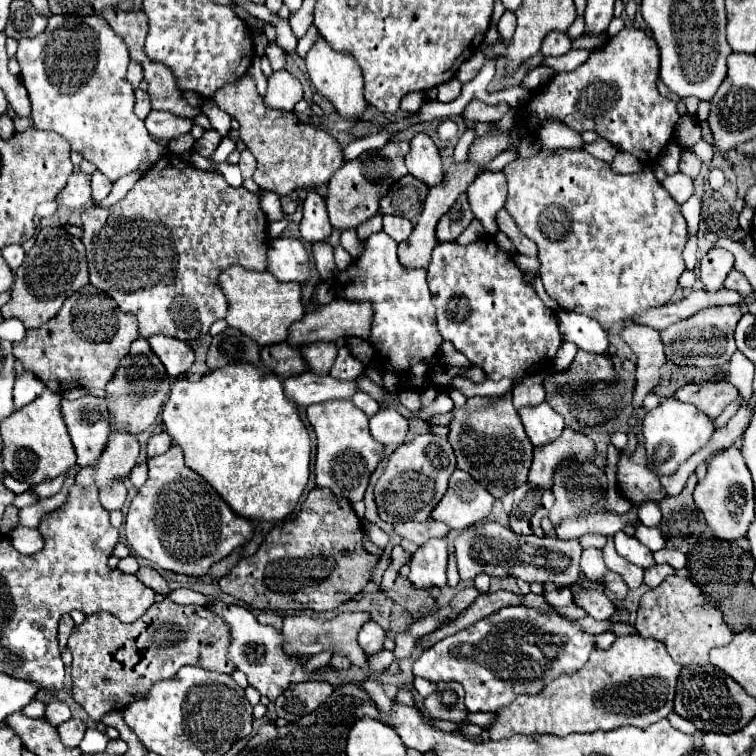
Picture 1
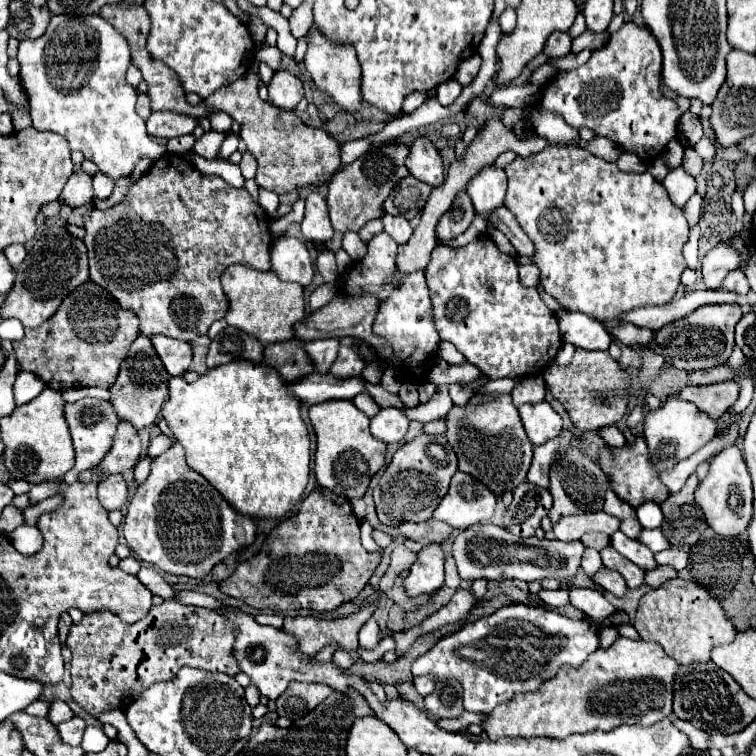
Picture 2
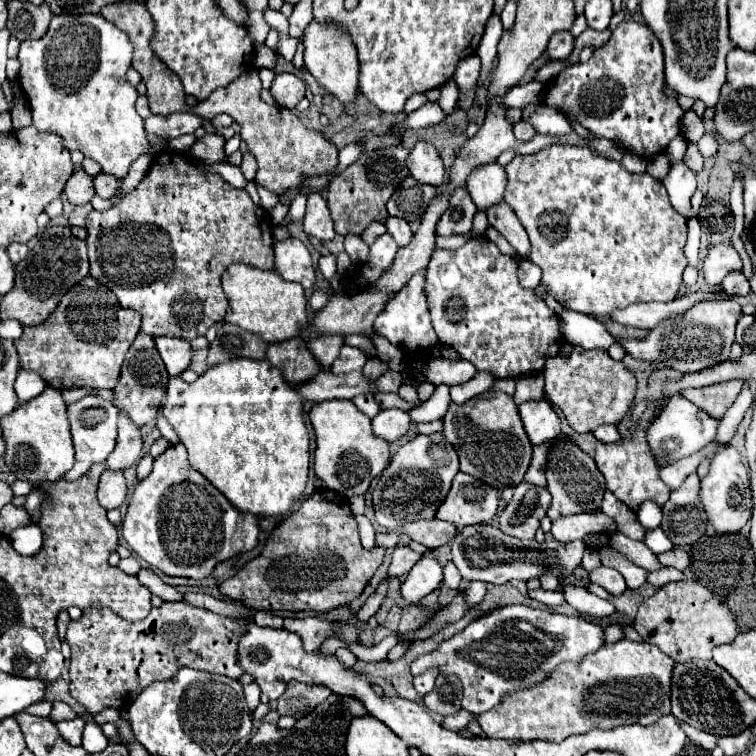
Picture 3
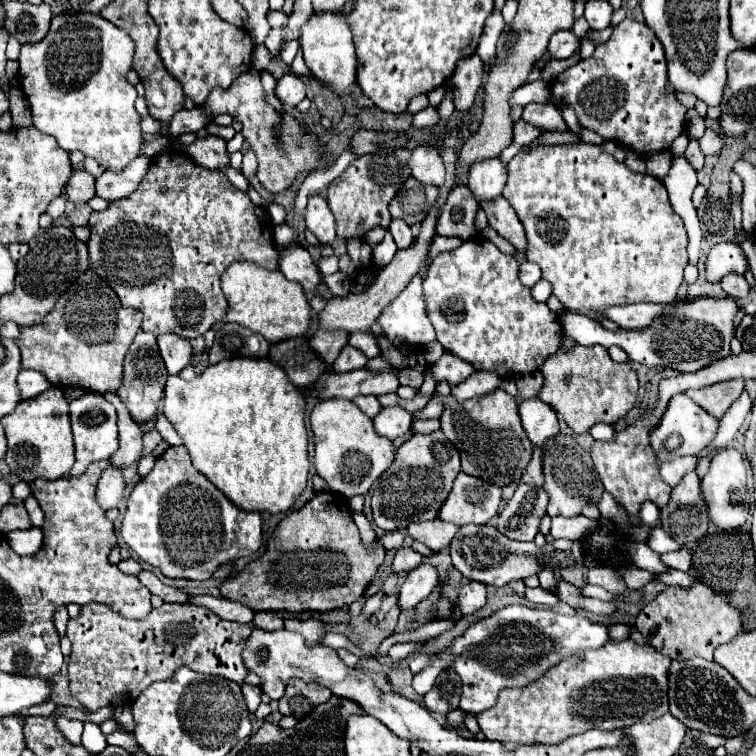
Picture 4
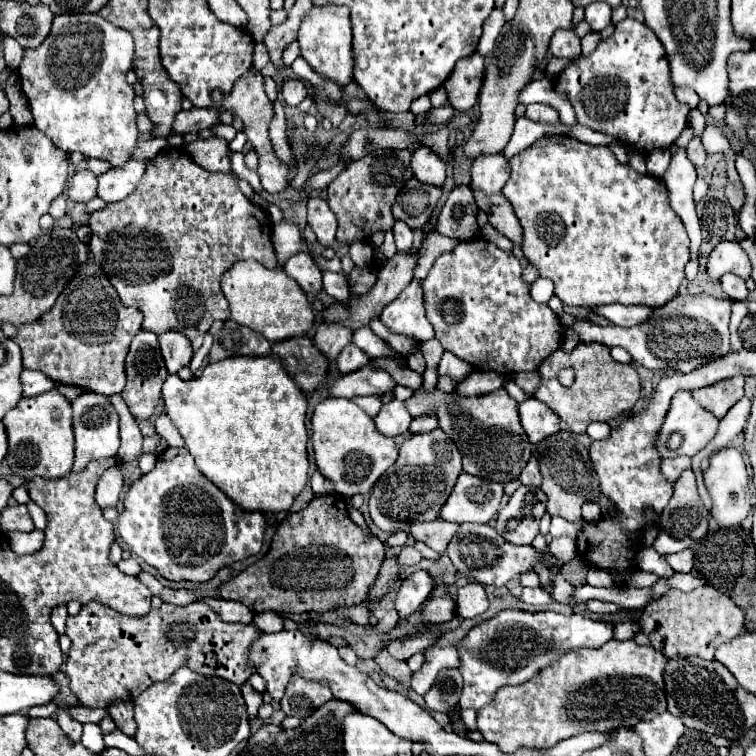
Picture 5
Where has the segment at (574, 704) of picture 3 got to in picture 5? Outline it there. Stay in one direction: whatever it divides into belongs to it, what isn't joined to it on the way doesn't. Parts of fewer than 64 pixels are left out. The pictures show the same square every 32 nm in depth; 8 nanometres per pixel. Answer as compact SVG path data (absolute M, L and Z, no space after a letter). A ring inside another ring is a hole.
M610 640L602 648L590 650L582 648L582 652L568 652L556 664L544 668L536 680L530 680L522 686L508 686L496 692L496 700L478 714L478 730L484 740L494 742L504 752L516 752L522 746L554 746L560 740L570 736L600 730L612 732L614 728L630 728L642 720L652 720L666 710L666 694L664 694L664 668L668 658L656 652L652 646L638 646L634 640Z

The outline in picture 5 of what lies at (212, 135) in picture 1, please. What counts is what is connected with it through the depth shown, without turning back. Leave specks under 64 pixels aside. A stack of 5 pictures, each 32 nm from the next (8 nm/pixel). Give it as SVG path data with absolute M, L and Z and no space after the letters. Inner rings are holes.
M206 138L186 144L186 152L192 156L196 164L210 172L228 172L230 170L230 150L228 142L222 138Z

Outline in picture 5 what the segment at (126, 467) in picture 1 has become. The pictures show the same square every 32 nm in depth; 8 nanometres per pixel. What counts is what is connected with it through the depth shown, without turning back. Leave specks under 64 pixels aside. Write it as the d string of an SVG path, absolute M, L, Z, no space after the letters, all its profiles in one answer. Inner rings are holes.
M120 394L110 396L109 400L114 404L114 408L116 408L118 416L120 416L120 440L122 440L122 446L120 446L120 450L118 450L118 454L114 458L116 458L118 464L134 462L142 454L142 432L138 428L138 422L128 412L128 406L122 402Z

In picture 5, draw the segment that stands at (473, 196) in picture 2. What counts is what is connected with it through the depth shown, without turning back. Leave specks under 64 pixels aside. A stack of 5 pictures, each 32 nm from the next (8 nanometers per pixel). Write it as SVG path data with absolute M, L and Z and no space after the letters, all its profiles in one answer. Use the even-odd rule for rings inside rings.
M502 154L480 156L480 160L472 164L470 186L486 196L502 192L506 180L508 180L508 160Z

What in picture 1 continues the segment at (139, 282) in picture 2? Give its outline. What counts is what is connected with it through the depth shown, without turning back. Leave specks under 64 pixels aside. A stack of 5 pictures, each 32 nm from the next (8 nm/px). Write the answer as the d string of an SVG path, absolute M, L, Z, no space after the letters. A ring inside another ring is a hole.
M178 154L162 156L150 170L144 172L144 176L134 184L134 188L120 202L112 204L110 208L102 208L102 206L94 204L94 206L90 206L90 208L86 208L82 212L82 230L84 230L82 244L86 248L86 258L88 258L88 268L90 268L90 284L96 286L98 290L106 292L110 298L114 298L122 312L134 314L138 318L138 324L140 324L140 336L144 336L144 338L154 336L154 334L164 334L164 336L170 336L170 338L178 338L178 340L190 342L194 338L200 338L200 336L208 334L212 322L224 318L226 310L228 310L224 294L216 288L218 274L224 268L232 266L232 264L240 264L242 268L254 270L254 272L266 270L266 256L264 256L264 252L268 248L268 234L266 234L268 222L264 220L264 212L260 208L262 194L264 194L262 188L258 192L250 192L244 186L234 188L234 186L230 186L224 180L224 176L220 172L200 170L200 168L192 166L184 156L178 156Z

